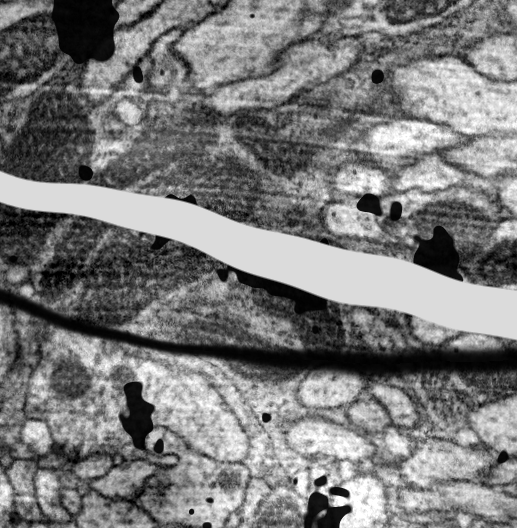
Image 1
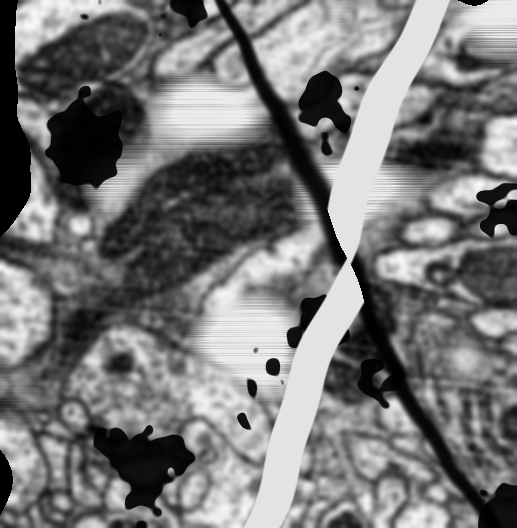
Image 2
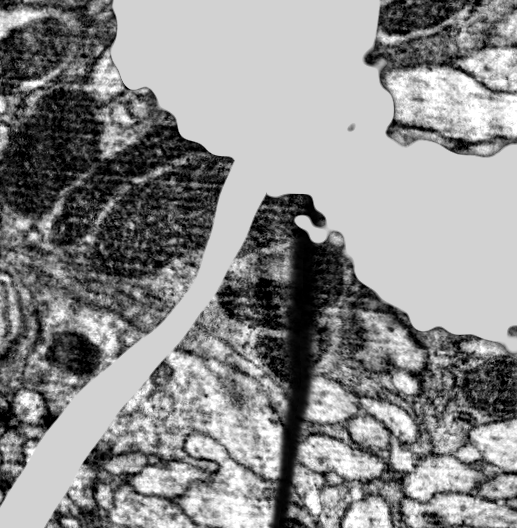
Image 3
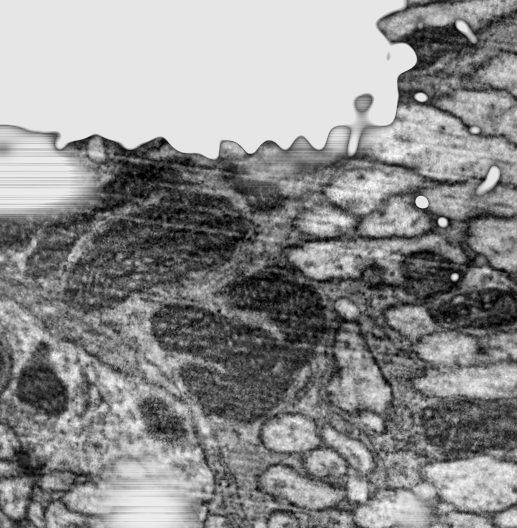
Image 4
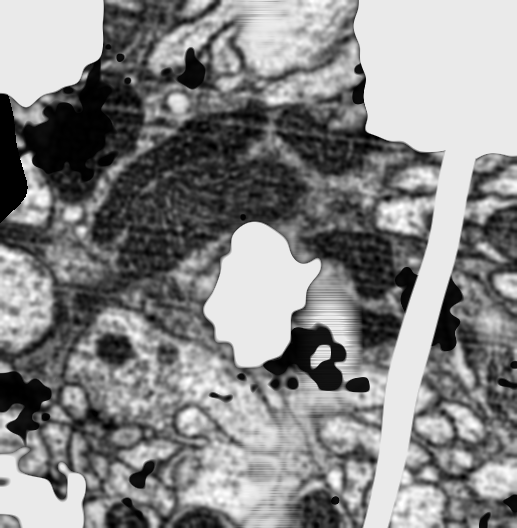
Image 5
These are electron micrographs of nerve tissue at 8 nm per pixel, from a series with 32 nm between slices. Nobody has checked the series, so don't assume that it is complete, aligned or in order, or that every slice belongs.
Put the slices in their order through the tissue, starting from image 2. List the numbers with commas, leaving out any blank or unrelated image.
2, 5, 1, 3, 4

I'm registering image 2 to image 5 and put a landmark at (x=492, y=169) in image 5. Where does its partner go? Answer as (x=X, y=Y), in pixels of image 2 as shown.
(x=468, y=214)

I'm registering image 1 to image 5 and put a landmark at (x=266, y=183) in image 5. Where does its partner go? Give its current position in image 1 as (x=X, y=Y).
(x=227, y=188)

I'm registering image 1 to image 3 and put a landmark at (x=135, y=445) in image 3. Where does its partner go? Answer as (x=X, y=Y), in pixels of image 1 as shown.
(x=100, y=448)

